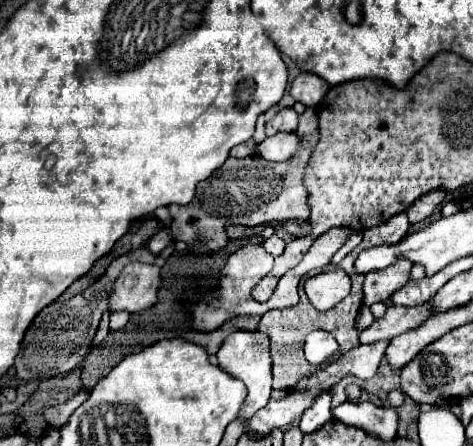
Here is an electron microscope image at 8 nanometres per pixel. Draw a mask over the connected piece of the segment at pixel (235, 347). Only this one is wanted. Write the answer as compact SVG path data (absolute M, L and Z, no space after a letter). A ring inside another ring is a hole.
M233 331L219 347L217 351L217 359L219 365L233 377L241 379L247 385L247 399L243 403L243 411L239 413L239 417L253 417L255 411L259 411L261 407L267 405L269 395L271 395L271 347L269 347L269 339L265 333L261 331Z

